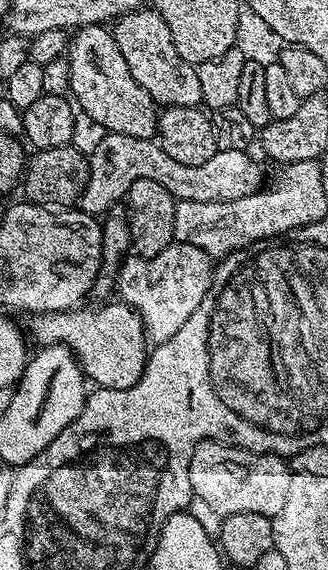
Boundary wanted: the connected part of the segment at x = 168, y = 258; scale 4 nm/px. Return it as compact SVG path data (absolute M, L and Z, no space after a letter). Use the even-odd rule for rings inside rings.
M173 243L153 257L128 255L124 258L115 277L119 300L129 305L142 319L149 342L168 341L178 327L194 315L198 303L206 299L206 291L212 282L213 258L193 245Z

